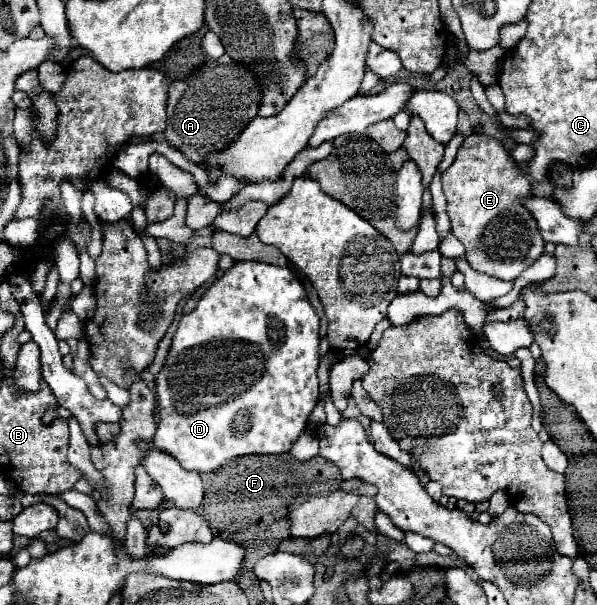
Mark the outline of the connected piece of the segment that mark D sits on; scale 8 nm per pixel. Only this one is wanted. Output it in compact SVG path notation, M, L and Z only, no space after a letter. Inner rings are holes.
M234 262L234 266L230 270L226 270L222 274L222 278L218 278L200 298L198 306L190 312L184 314L178 326L178 332L172 340L172 350L168 356L166 366L160 370L158 378L156 378L156 394L158 394L158 430L156 430L156 438L154 438L154 448L170 454L174 460L180 462L180 466L184 470L196 470L196 472L210 472L210 470L218 470L222 464L234 460L236 456L248 456L248 454L282 454L282 452L290 452L292 444L296 442L296 438L302 434L302 430L306 428L308 416L314 410L316 402L318 402L318 346L320 346L320 336L318 336L318 316L314 312L314 308L308 302L308 296L302 288L302 284L296 280L296 276L292 274L292 270L288 272L288 268L278 268L272 264L262 264L262 262ZM194 350L200 350L200 354L204 354L202 350L212 352L212 356L216 356L220 352L220 356L216 360L210 362L210 358L206 356L198 356Z

